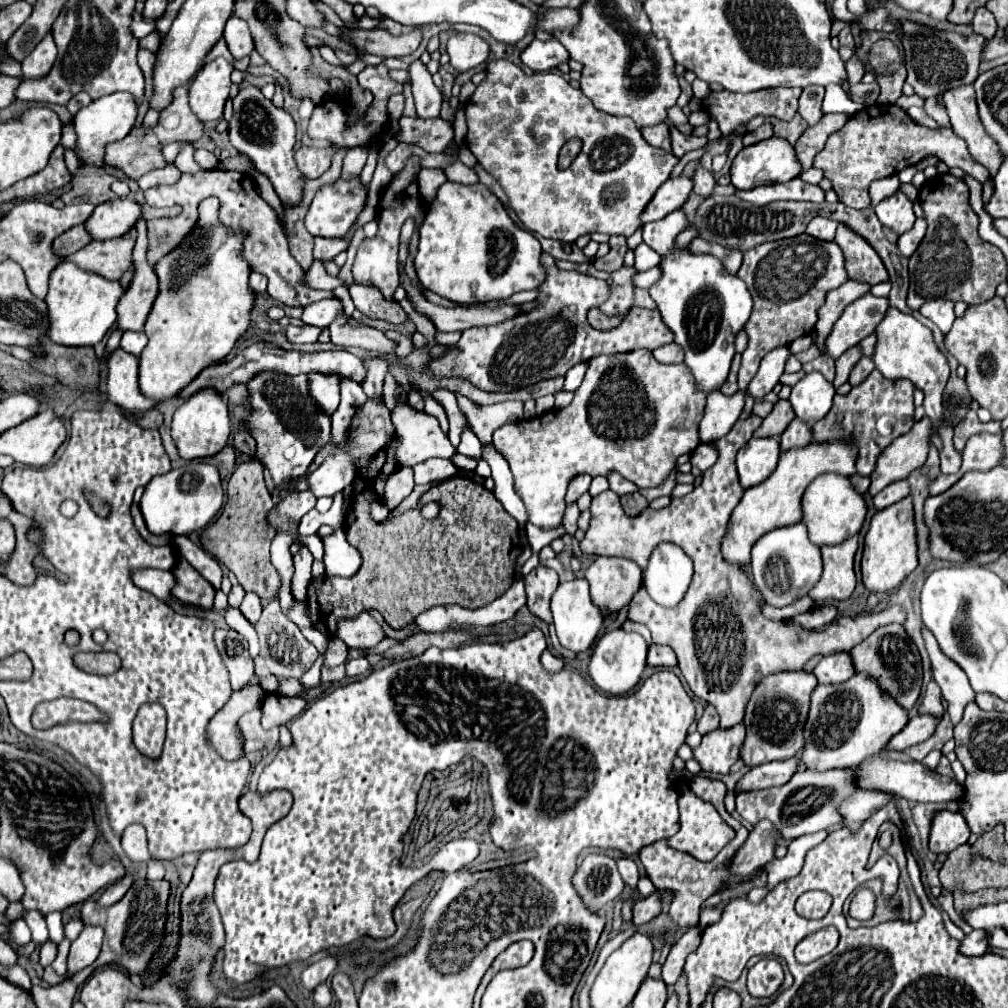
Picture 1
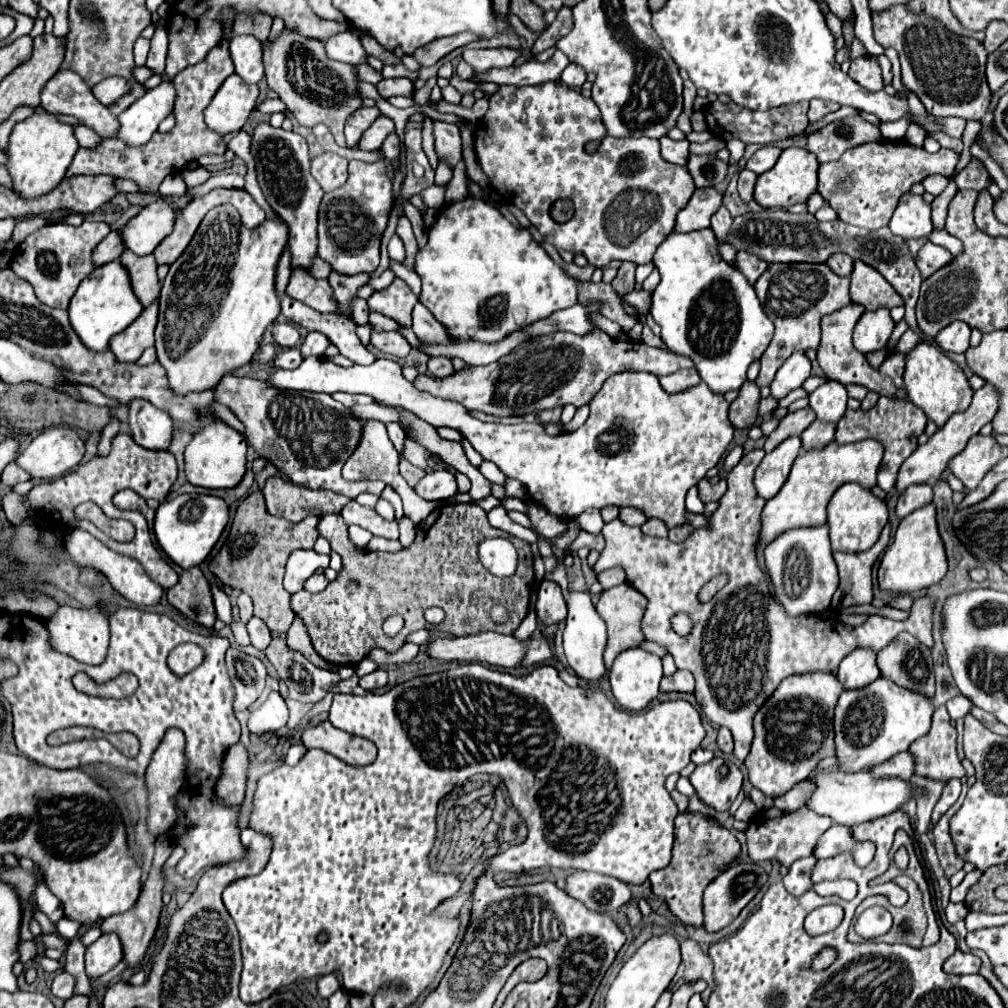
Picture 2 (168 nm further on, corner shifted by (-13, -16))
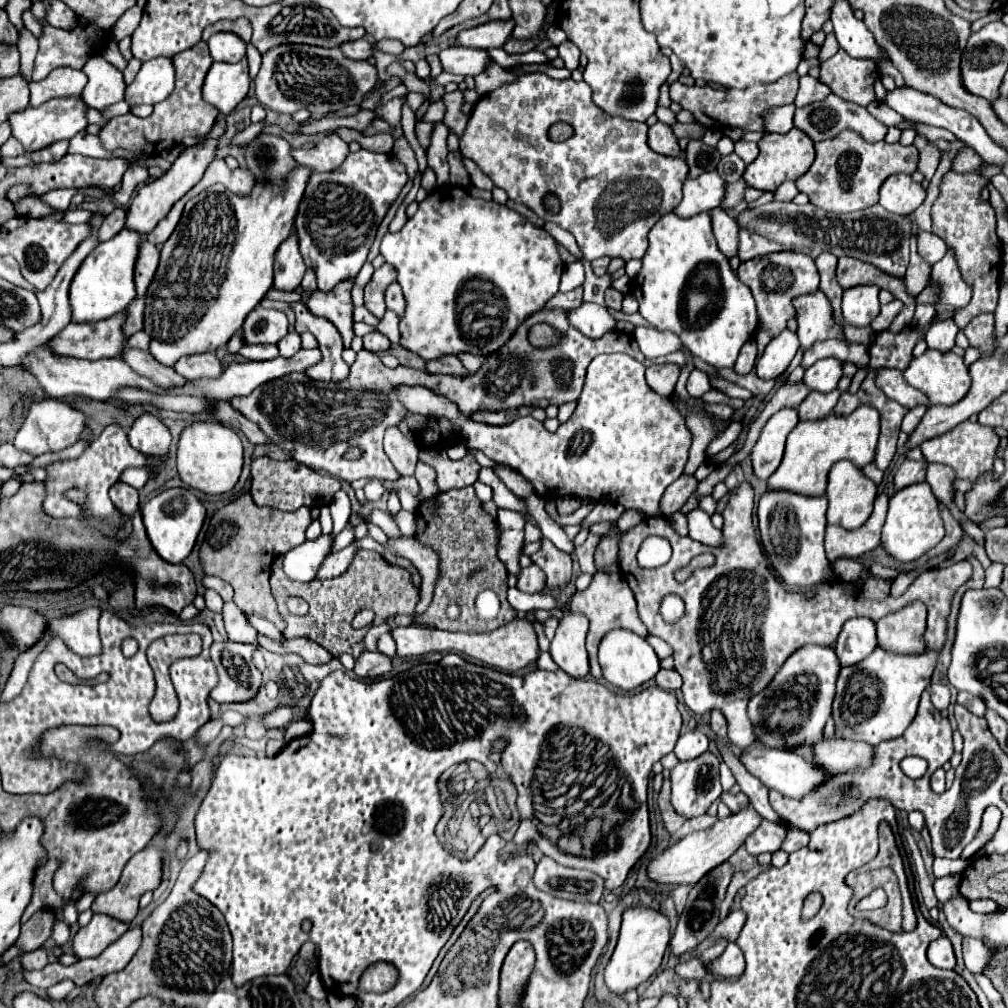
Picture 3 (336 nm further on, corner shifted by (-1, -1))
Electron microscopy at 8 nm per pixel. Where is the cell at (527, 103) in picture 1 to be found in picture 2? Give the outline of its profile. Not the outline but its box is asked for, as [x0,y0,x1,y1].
[473,82,695,268]

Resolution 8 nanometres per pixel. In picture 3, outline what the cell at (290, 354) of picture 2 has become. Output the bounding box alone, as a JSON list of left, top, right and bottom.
[239,345,279,361]

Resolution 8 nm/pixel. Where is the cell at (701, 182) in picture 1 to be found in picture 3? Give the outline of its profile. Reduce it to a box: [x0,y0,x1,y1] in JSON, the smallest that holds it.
[709,207,737,257]

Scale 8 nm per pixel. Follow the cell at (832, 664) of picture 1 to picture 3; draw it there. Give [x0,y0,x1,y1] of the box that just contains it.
[835,617,877,667]

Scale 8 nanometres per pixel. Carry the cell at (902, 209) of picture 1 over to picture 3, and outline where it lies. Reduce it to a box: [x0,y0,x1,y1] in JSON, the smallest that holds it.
[879,175,925,215]

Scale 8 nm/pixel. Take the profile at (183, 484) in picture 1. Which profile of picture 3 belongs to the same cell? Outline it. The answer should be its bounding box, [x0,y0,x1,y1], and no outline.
[141,487,207,563]

